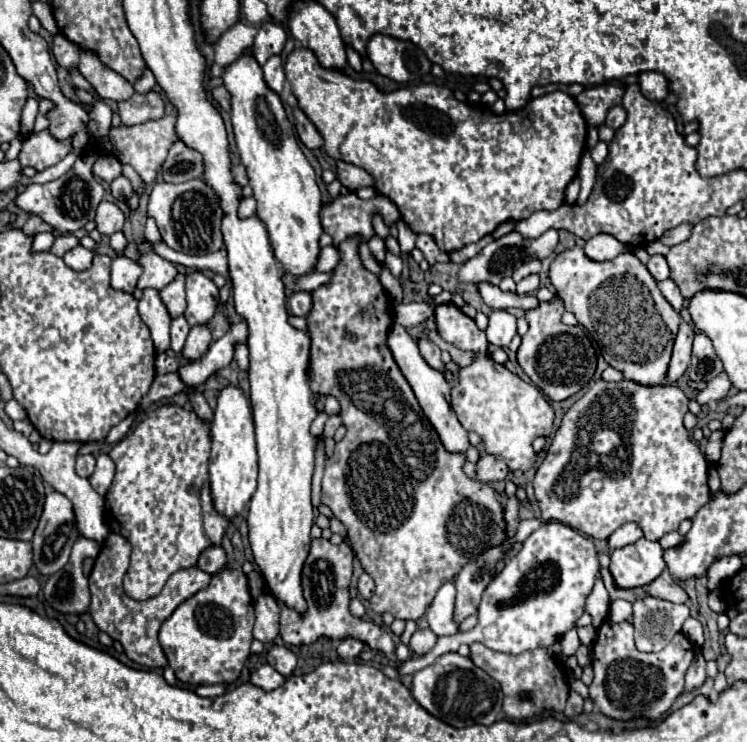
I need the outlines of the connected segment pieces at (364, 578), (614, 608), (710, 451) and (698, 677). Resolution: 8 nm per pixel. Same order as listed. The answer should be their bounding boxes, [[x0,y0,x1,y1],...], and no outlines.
[[357,574,375,600],[609,600,631,622],[705,430,725,464],[685,652,707,690]]

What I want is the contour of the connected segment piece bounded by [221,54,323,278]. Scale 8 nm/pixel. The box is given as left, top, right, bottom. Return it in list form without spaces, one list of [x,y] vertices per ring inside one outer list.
[[[241,54],[235,62],[227,64],[221,74],[223,86],[231,94],[231,124],[237,140],[237,150],[241,164],[247,170],[249,186],[253,188],[253,198],[257,202],[257,216],[263,220],[271,248],[275,258],[281,262],[281,268],[291,278],[301,278],[309,272],[313,272],[317,256],[319,256],[319,236],[323,234],[321,222],[319,222],[319,210],[321,210],[321,192],[315,182],[315,170],[303,156],[297,138],[293,134],[293,126],[287,120],[285,108],[279,100],[279,94],[275,94],[263,80],[263,70],[257,64],[253,54]]]

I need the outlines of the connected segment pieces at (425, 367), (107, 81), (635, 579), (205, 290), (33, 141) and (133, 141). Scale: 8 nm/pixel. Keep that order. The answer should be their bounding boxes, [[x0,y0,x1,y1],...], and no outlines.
[[387,324,469,452],[79,50,135,102],[609,538,665,588],[185,272,219,326],[19,128,73,170],[109,114,179,184]]

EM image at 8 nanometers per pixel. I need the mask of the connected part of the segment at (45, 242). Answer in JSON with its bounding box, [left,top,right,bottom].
[33,232,55,252]

